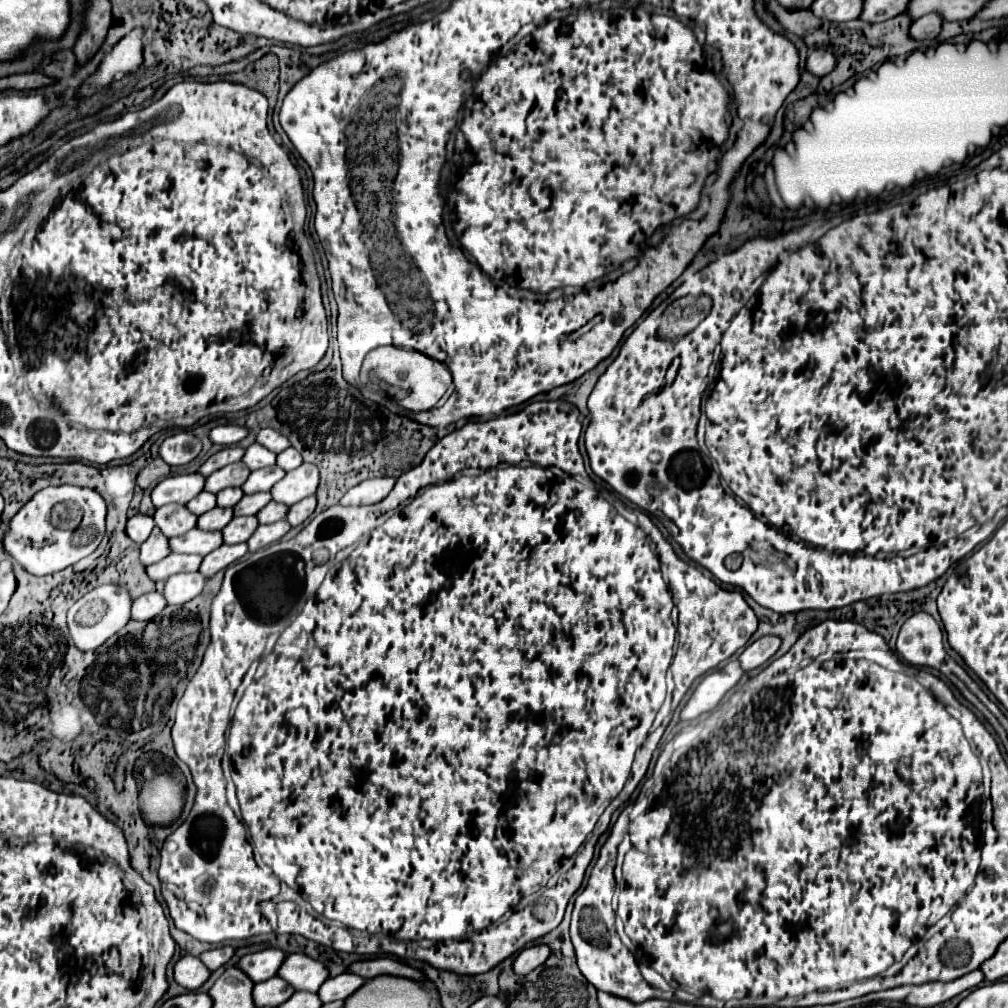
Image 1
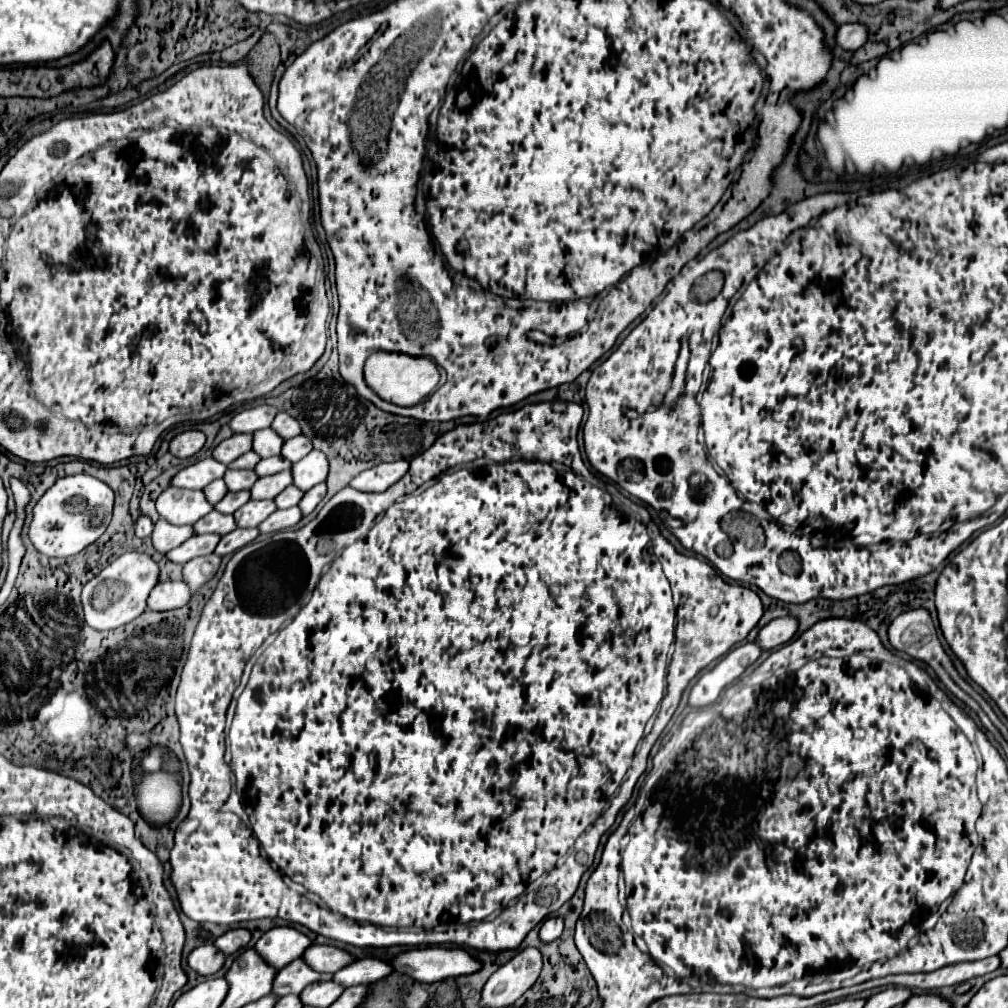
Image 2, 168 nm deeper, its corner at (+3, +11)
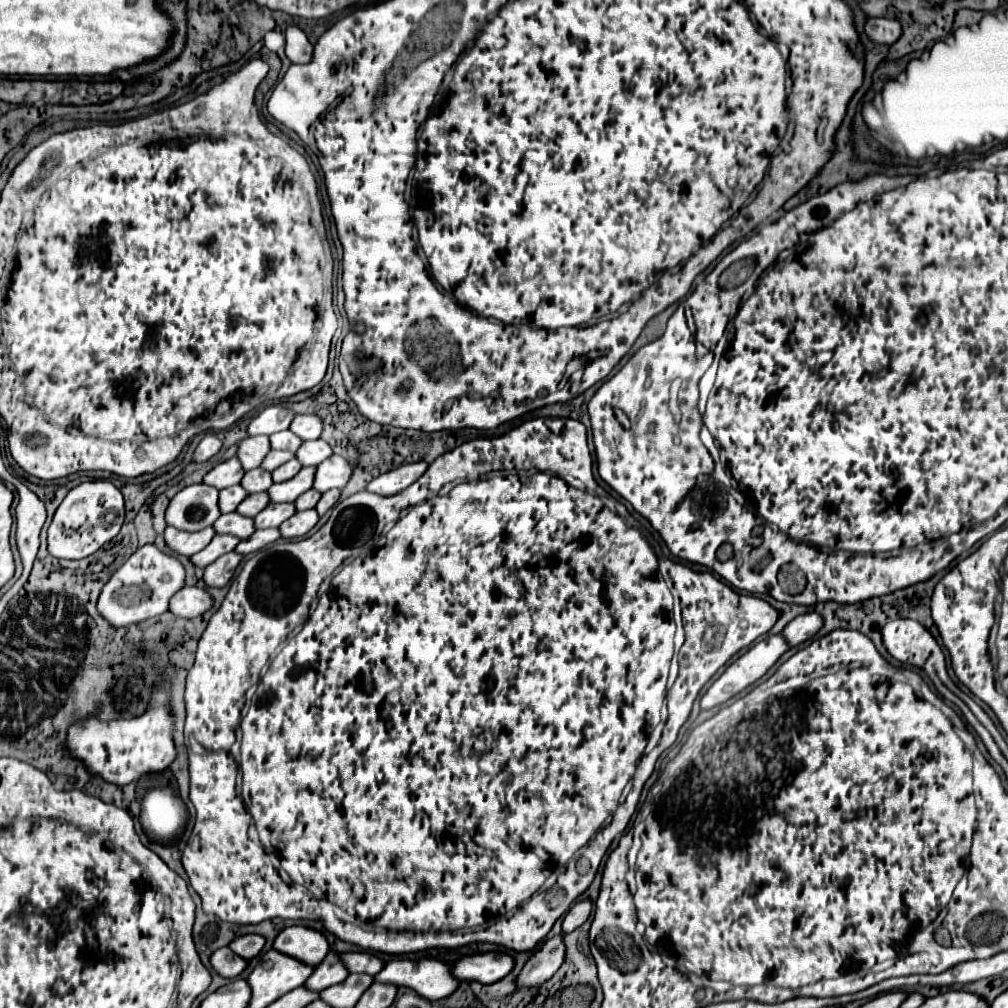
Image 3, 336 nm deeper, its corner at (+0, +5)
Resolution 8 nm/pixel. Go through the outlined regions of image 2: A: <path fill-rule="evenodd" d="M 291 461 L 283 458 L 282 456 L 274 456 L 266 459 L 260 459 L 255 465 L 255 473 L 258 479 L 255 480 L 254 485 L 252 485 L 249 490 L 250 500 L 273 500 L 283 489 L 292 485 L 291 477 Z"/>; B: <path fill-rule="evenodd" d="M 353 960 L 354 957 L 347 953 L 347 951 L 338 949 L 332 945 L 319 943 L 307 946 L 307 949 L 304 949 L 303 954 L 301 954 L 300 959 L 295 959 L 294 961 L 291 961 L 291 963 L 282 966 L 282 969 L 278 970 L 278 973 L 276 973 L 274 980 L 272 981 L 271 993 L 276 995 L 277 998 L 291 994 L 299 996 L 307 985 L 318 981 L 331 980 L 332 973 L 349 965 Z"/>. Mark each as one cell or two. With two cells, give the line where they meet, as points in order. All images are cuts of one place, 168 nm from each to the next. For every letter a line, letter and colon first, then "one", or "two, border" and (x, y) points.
A: two, border (289, 470), (281, 470), (258, 478)
B: two, border (300, 959), (316, 971), (331, 974)

